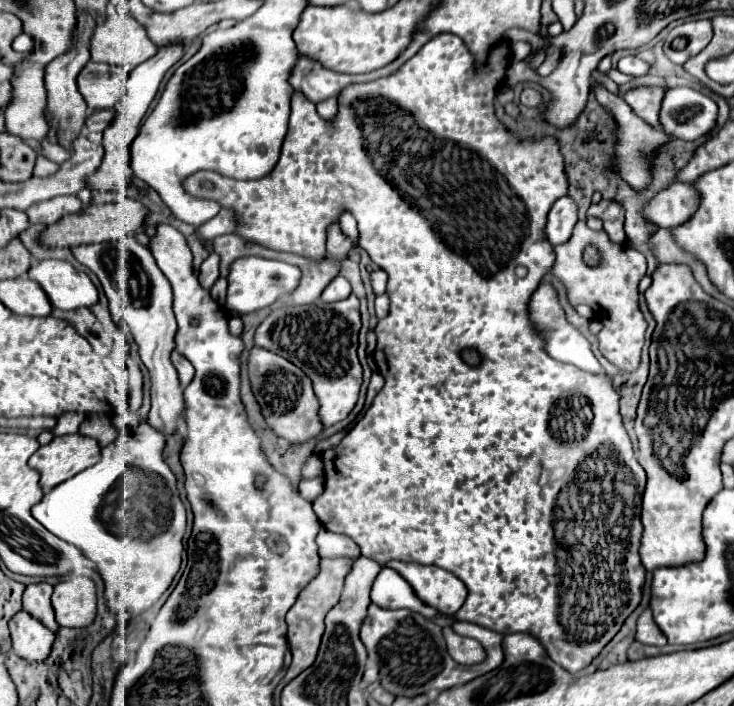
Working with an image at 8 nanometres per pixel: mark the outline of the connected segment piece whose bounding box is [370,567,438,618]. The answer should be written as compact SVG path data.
M382 567L380 570L372 586L370 598L371 602L382 608L392 608L392 610L408 608L416 610L418 614L424 614L426 618L434 618L438 614L438 610L420 602L412 586L408 586L408 582L396 570L389 567Z

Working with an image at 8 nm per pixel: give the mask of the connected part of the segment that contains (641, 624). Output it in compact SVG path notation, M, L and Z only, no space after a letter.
M646 608L640 618L638 618L638 632L636 632L636 640L638 642L644 642L644 644L656 644L656 646L662 646L666 644L666 638L664 634L660 632L660 628L656 626L656 622L652 620L652 612Z

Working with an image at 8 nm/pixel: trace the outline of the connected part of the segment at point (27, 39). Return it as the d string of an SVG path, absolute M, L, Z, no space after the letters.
M22 32L20 36L16 36L16 38L14 38L12 48L14 48L16 52L26 52L26 54L28 54L28 52L32 52L32 50L34 50L34 44L36 44L36 42L34 42L34 38L32 38L30 34Z

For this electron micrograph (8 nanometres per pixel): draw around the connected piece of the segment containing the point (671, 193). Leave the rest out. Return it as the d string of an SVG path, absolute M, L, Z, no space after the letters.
M672 184L644 204L642 216L660 228L674 228L686 222L696 212L696 206L698 194L692 184Z

